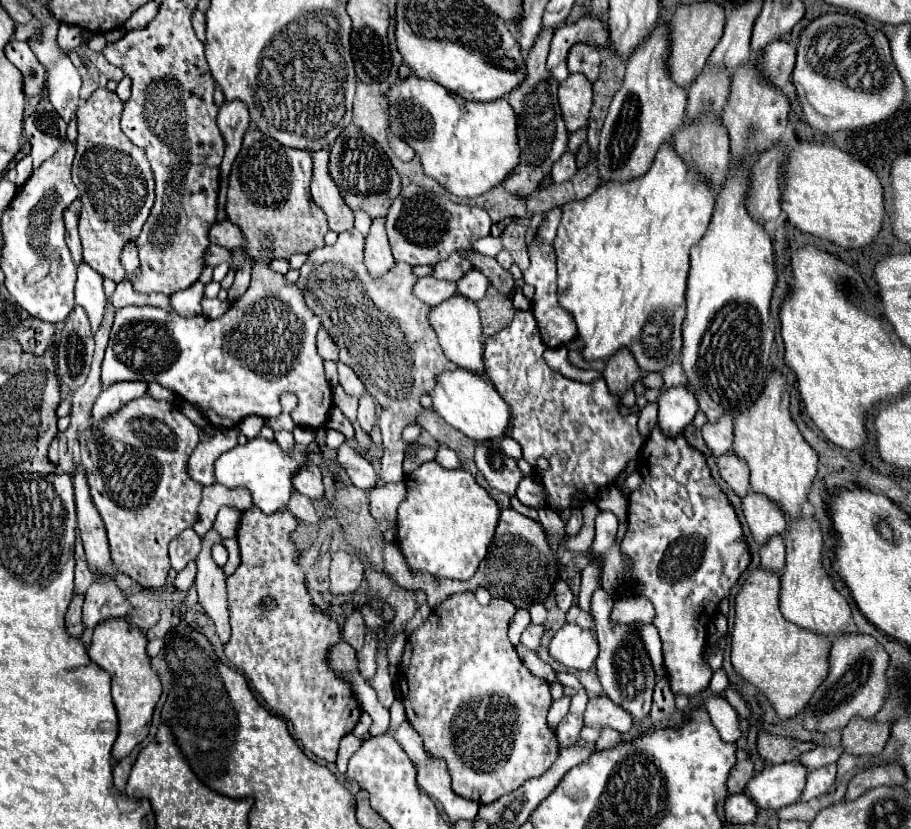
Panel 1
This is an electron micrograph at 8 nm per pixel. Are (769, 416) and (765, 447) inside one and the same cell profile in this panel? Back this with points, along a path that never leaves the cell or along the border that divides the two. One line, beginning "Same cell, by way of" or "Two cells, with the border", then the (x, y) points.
Same cell, by way of (766, 432)

